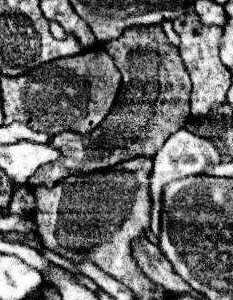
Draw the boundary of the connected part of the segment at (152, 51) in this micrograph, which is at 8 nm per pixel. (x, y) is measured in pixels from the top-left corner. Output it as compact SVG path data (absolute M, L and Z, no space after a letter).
M160 24L136 26L136 28L132 26L130 30L122 32L122 38L116 38L114 42L106 42L104 48L116 60L114 64L120 68L122 74L122 86L114 102L114 108L102 120L102 124L88 134L78 134L70 130L56 134L50 140L50 144L66 152L64 156L66 160L42 166L28 180L28 186L38 186L38 184L52 186L62 178L62 174L70 176L70 174L100 172L130 158L138 158L138 156L152 158L156 150L170 138L170 134L174 134L184 126L190 114L188 100L190 100L192 82L182 64L178 48L170 44Z

